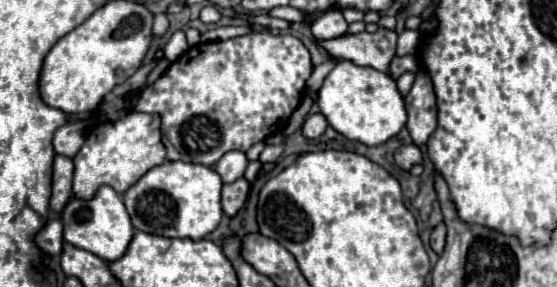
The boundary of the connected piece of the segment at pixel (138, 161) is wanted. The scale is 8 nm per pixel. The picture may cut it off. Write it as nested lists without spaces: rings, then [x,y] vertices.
[[[128,110],[124,118],[114,122],[98,122],[86,130],[84,146],[72,158],[74,162],[74,194],[92,198],[98,186],[110,184],[118,194],[132,186],[146,170],[166,162],[166,148],[160,136],[160,116]]]

